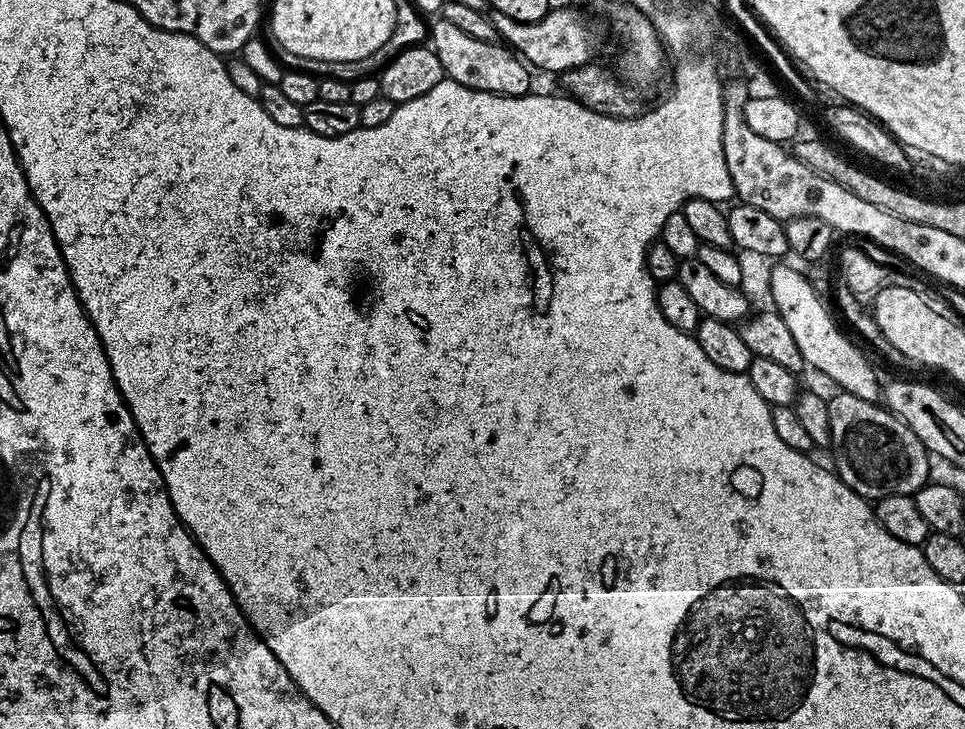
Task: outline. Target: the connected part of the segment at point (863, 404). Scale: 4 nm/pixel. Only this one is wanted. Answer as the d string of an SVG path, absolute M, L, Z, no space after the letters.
M837 391L835 395L828 400L830 451L836 459L834 471L842 483L869 502L890 494L915 496L923 484L929 483L930 453L914 430L907 428L900 417L879 403L863 400L849 392Z

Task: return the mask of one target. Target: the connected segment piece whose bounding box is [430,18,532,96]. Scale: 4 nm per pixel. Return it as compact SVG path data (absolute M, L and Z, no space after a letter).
M443 18L430 28L430 47L438 54L438 62L442 62L447 79L458 82L461 88L473 88L479 92L498 92L501 96L527 96L532 84L528 77L530 68L521 57L503 43L482 42L478 38L470 38Z

